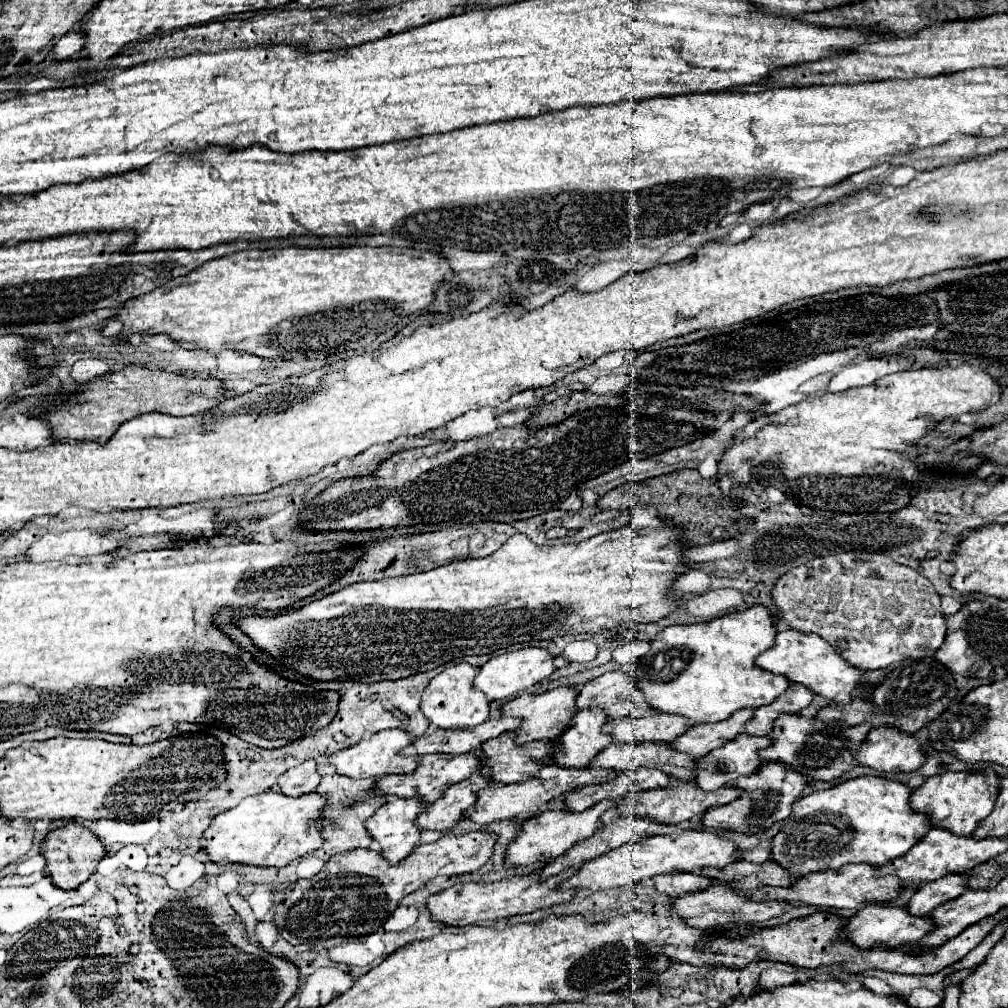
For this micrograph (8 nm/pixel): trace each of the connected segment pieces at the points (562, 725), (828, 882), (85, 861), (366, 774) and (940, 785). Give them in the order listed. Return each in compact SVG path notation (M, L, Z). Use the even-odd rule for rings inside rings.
M559 686L541 694L521 694L509 704L503 706L503 716L519 716L523 722L517 728L517 744L525 744L531 740L553 740L561 736L565 728L569 728L573 714L577 712L575 698L581 686Z
M847 864L833 872L817 872L799 878L787 888L759 888L751 892L753 900L785 900L791 904L813 904L821 908L859 908L861 902L891 902L901 894L903 886L895 876L879 876L879 868L871 864Z
M71 820L69 824L65 824L61 828L55 828L53 832L47 834L43 854L47 858L45 872L51 876L53 884L63 888L63 890L75 890L85 880L89 880L91 874L95 874L95 868L97 868L99 860L105 856L105 846L89 828L85 828L77 820Z
M401 728L383 730L373 734L369 740L361 740L359 744L333 754L329 762L337 768L339 774L351 778L381 778L387 774L409 774L417 768L417 760L421 760L421 756L403 756L403 748L407 748L415 740L417 736L409 736L407 732L401 732Z
M991 768L985 772L943 772L931 776L911 794L911 806L917 812L925 812L931 816L931 824L937 828L947 828L953 834L969 836L975 832L981 820L991 814L995 808L997 792L1001 786L1001 776Z

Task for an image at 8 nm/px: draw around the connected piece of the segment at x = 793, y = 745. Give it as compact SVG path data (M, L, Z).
M783 714L781 718L775 720L773 732L769 734L771 746L761 750L759 756L763 762L783 762L793 770L815 780L837 780L855 766L853 752L861 748L871 728L873 728L871 724L845 726L845 722L841 720L823 722L801 714Z

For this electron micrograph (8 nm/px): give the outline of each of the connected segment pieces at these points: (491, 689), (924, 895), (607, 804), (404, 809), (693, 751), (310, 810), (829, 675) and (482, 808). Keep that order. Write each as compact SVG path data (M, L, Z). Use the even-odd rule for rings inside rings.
M521 648L515 652L505 652L501 656L495 656L487 664L483 664L477 670L473 686L477 690L481 690L489 700L503 700L503 698L511 698L511 696L531 688L533 684L541 682L543 678L551 676L553 670L555 670L553 656L547 650L543 650L543 648Z
M947 874L941 880L919 886L915 896L909 900L907 910L917 916L927 916L939 904L961 896L965 890L965 874Z
M603 800L591 808L587 808L585 812L569 812L567 808L561 810L545 810L533 818L529 818L523 826L523 830L519 832L519 836L507 846L507 866L527 866L533 862L549 862L551 858L561 856L563 852L567 852L569 848L573 848L575 844L579 844L581 840L587 840L589 836L593 836L593 832L597 832L599 824L601 824L601 814L609 808L617 808L619 802L615 800Z
M389 798L365 824L367 832L381 844L381 854L397 864L419 846L421 830L417 828L417 816L425 810L423 800Z
M737 710L729 720L717 722L717 724L697 724L689 728L683 736L673 740L673 748L679 752L687 752L695 758L701 758L709 754L713 748L721 748L721 744L727 744L737 734L745 730L745 724L753 718L755 710Z
M269 790L245 798L233 810L221 812L205 830L205 850L217 864L241 862L255 866L285 866L295 858L307 856L323 846L319 820L325 808L325 798L317 792L293 798L283 792Z
M785 630L777 634L777 644L769 648L767 652L759 654L757 664L773 674L783 674L791 682L799 682L807 688L811 688L815 694L821 694L825 698L831 698L835 704L849 704L853 700L853 690L861 684L861 676L865 676L865 670L853 668L845 662L843 656L837 656L837 650L827 644L827 640L821 640L821 636L805 634L797 630Z
M547 764L539 770L539 774L527 782L521 784L491 784L487 788L483 788L477 794L477 802L469 808L469 812L465 812L467 818L473 818L477 824L491 824L495 820L501 818L515 818L515 816L533 816L537 814L549 800L553 800L555 796L569 792L573 788L579 786L587 786L587 784L601 784L611 780L613 776L617 776L617 770L603 770L603 768L565 768L559 764Z

